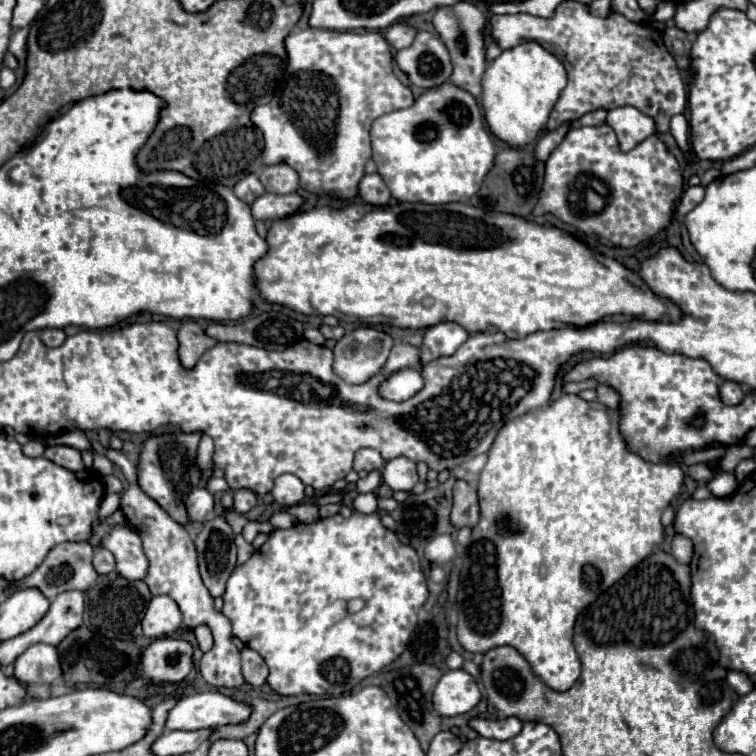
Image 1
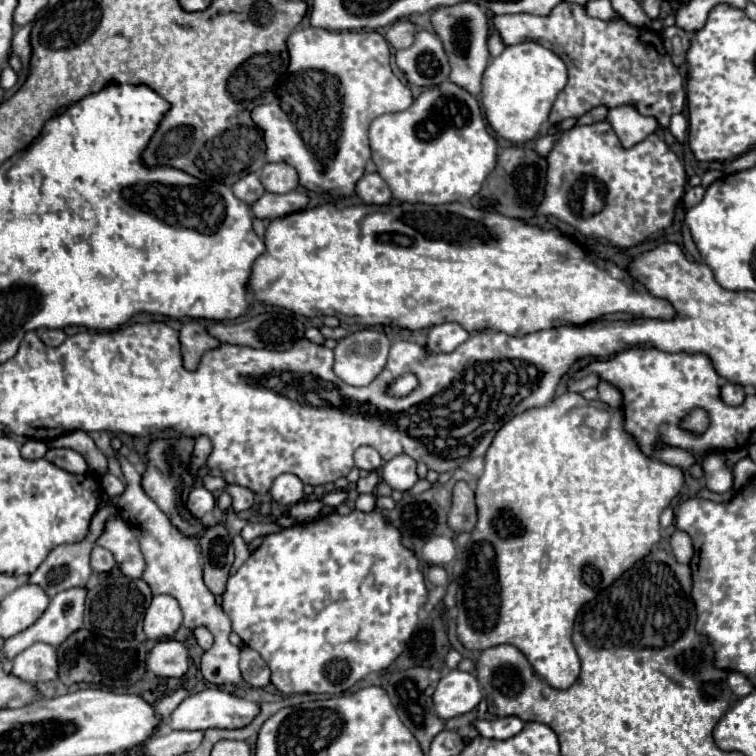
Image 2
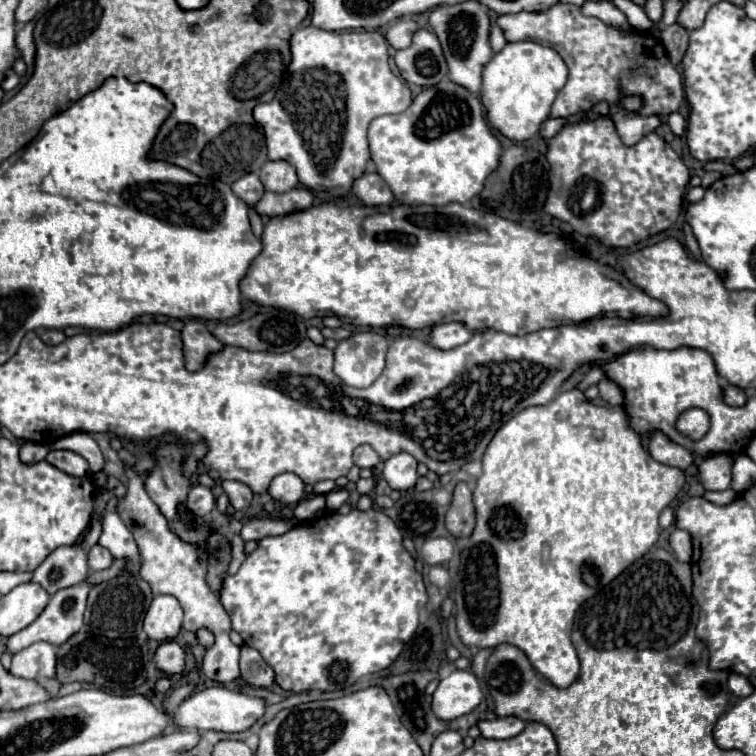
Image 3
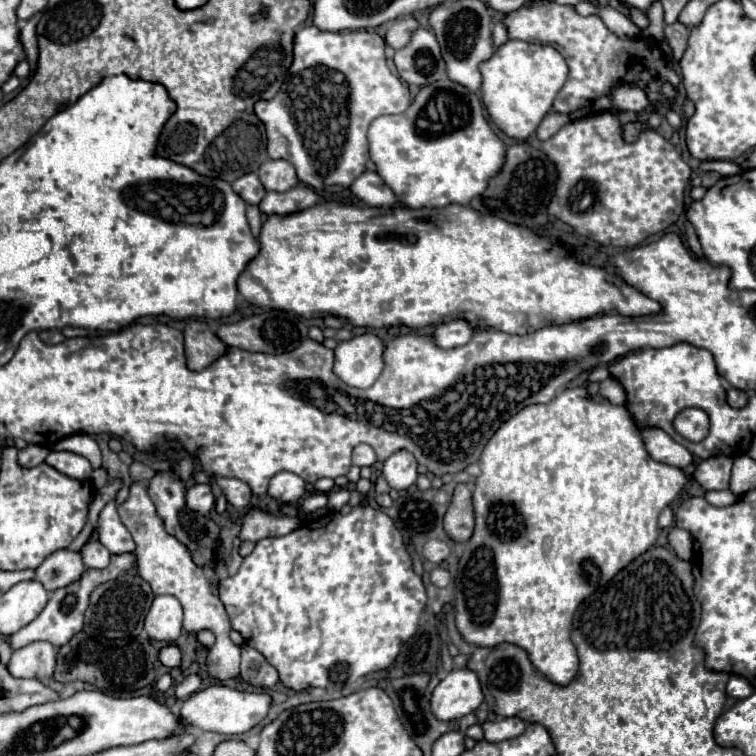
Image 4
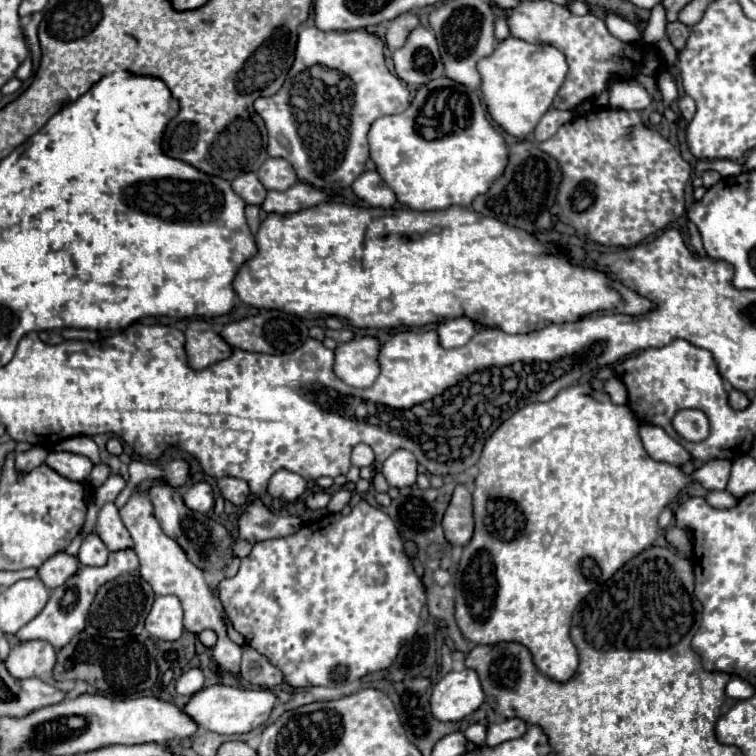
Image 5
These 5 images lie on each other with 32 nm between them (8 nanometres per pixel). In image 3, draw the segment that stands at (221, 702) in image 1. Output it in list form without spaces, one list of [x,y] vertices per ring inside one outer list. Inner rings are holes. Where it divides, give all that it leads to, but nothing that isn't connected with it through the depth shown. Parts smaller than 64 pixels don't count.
[[[210,686],[206,690],[194,692],[188,696],[174,714],[176,728],[198,728],[198,730],[216,730],[216,732],[244,732],[254,726],[266,712],[266,700],[248,696],[224,686]]]

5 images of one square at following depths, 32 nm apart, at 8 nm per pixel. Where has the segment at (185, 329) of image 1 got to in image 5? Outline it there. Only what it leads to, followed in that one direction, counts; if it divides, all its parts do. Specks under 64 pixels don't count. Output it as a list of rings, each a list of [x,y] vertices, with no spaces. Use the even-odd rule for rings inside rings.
[[[192,320],[186,328],[186,354],[194,370],[202,370],[232,354],[232,346],[206,320]]]

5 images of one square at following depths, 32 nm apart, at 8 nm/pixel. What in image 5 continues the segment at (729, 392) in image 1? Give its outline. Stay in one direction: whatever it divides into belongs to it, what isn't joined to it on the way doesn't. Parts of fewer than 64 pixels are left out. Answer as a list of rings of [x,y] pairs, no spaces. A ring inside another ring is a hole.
[[[732,390],[730,392],[730,406],[732,408],[744,410],[744,408],[748,408],[748,404],[750,404],[750,398],[744,392],[738,392],[738,390]]]

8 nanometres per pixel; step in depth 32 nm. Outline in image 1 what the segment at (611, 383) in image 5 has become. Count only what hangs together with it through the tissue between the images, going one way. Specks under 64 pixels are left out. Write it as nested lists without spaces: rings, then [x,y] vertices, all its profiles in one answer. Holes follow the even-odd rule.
[[[600,384],[600,386],[596,388],[596,392],[598,392],[598,400],[600,400],[604,406],[608,406],[608,408],[618,408],[618,404],[620,404],[620,394],[618,394],[614,388],[610,388],[610,386],[606,386],[606,384]]]

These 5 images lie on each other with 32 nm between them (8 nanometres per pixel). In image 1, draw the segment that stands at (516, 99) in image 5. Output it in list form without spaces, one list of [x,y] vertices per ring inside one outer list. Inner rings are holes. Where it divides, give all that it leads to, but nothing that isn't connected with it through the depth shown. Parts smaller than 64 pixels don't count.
[[[524,42],[504,50],[486,66],[482,76],[482,108],[490,130],[510,146],[526,146],[528,142],[536,140],[538,132],[546,126],[564,86],[564,64],[538,42]]]

